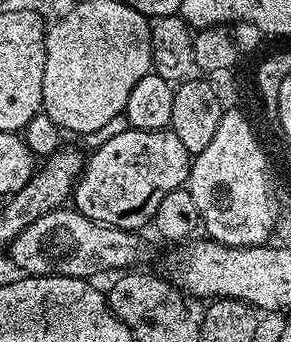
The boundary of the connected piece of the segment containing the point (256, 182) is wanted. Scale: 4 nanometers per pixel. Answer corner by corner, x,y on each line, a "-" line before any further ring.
238,108
225,111
216,136
204,152
193,155
188,189
198,209
201,225
213,241
225,246
265,246
274,234
275,203
266,175
266,154

